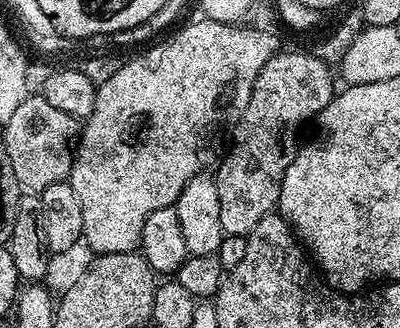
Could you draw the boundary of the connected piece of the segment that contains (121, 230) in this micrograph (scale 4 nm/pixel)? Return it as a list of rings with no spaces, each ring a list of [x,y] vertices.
[[[200,20],[183,26],[174,37],[166,36],[161,39],[166,39],[166,41],[158,40],[156,44],[149,47],[154,47],[154,49],[149,49],[146,53],[131,58],[129,62],[126,60],[119,67],[119,71],[116,71],[115,75],[107,80],[107,83],[97,86],[95,107],[91,111],[91,115],[84,118],[83,128],[80,130],[79,140],[75,145],[73,170],[67,178],[69,186],[75,191],[83,210],[84,244],[88,245],[94,254],[131,253],[140,246],[143,223],[147,223],[147,218],[155,211],[176,206],[183,187],[187,187],[187,183],[202,172],[203,166],[197,162],[197,137],[201,137],[201,129],[205,129],[205,121],[209,121],[209,117],[213,117],[213,101],[217,101],[217,93],[221,93],[221,85],[225,85],[225,81],[233,81],[233,89],[237,89],[237,93],[245,93],[245,89],[253,89],[255,79],[261,68],[267,63],[267,59],[271,59],[279,52],[276,35],[268,33],[265,29],[248,29],[245,23]]]

